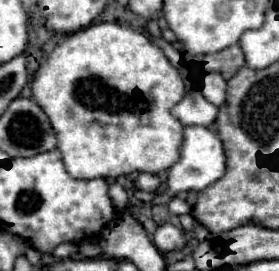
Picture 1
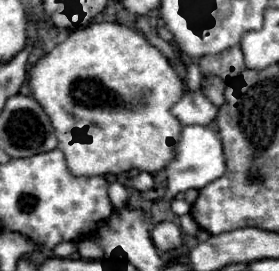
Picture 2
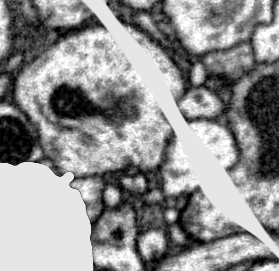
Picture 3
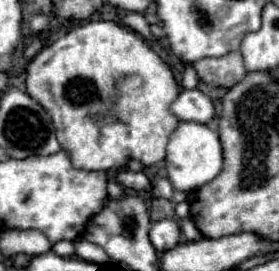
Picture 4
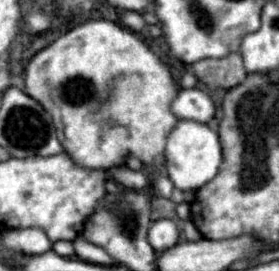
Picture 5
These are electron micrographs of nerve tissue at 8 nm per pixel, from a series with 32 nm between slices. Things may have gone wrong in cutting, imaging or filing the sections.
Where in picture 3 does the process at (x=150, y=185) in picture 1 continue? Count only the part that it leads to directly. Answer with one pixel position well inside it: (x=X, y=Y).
(x=138, y=183)

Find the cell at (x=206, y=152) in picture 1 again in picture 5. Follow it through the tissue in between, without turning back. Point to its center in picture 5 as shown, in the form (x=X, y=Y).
(x=192, y=150)

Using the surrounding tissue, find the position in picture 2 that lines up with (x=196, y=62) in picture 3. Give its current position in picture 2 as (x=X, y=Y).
(x=190, y=66)

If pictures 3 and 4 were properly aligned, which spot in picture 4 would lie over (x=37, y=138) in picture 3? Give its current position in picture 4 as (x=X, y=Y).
(x=52, y=128)

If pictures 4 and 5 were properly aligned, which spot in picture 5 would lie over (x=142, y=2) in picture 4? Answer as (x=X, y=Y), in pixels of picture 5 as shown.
(x=142, y=2)

